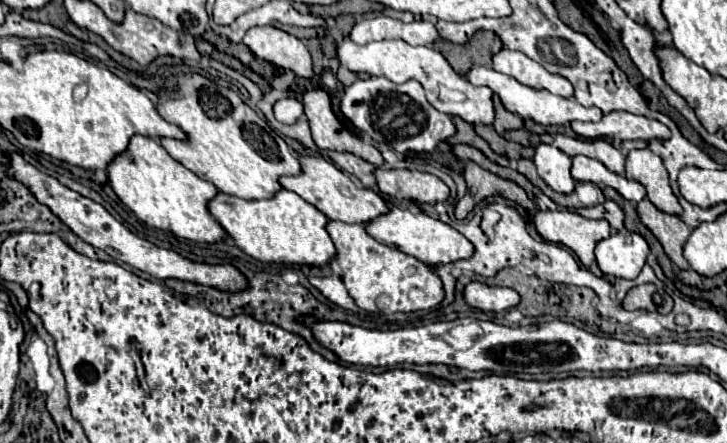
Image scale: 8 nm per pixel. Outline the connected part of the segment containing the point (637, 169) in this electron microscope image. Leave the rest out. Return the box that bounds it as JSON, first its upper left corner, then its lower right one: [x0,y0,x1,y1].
[627,149,683,215]

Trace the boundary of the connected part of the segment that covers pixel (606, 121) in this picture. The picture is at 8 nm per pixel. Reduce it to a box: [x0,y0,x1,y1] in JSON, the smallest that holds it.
[571,111,671,141]

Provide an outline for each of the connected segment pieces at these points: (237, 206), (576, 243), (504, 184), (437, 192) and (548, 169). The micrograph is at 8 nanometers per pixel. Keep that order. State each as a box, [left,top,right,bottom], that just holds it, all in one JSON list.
[[209,189,335,265],[535,211,611,267],[455,161,535,219],[377,169,449,203],[533,145,575,193]]

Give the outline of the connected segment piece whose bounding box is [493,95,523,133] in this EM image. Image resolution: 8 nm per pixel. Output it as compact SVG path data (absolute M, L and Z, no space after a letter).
M497 95L493 97L493 103L495 103L495 107L497 107L497 123L493 123L493 127L495 127L497 133L505 133L505 131L521 129L521 127L523 127L523 117L521 117L521 115L515 115L515 113L511 113L511 111L507 111Z

